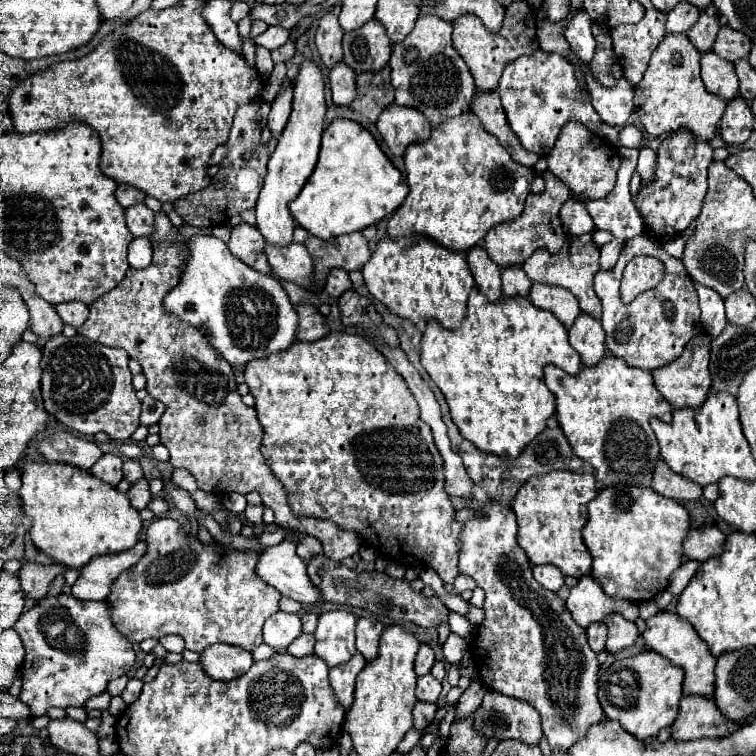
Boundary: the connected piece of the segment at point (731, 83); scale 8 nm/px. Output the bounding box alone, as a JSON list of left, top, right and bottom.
[700,51,738,101]

